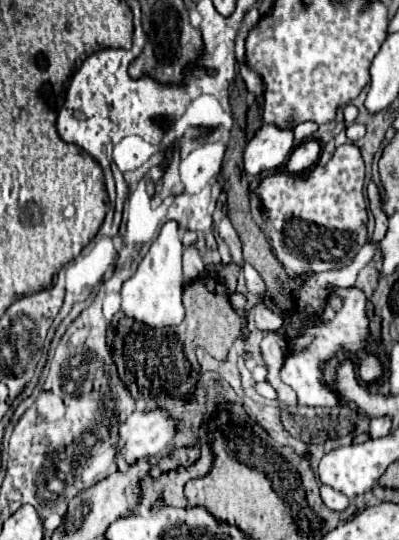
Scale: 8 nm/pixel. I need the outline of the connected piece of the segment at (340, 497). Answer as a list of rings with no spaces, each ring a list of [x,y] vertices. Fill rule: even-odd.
[[[323,485],[323,487],[321,487],[321,499],[323,499],[323,503],[325,503],[329,509],[333,509],[333,511],[343,511],[343,509],[349,507],[349,497],[343,495],[341,491],[329,487],[329,485]]]

